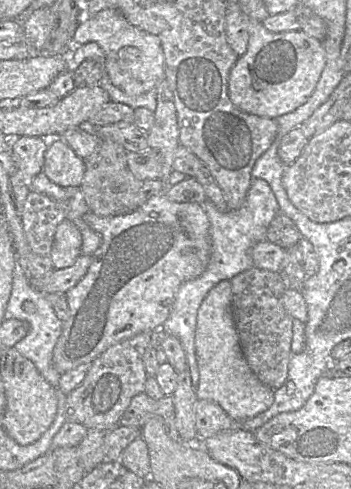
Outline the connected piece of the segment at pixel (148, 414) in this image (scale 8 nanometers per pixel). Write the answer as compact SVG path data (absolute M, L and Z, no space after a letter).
M142 392L132 398L119 423L123 426L142 428L149 419L165 417L173 412L172 396L154 400Z

